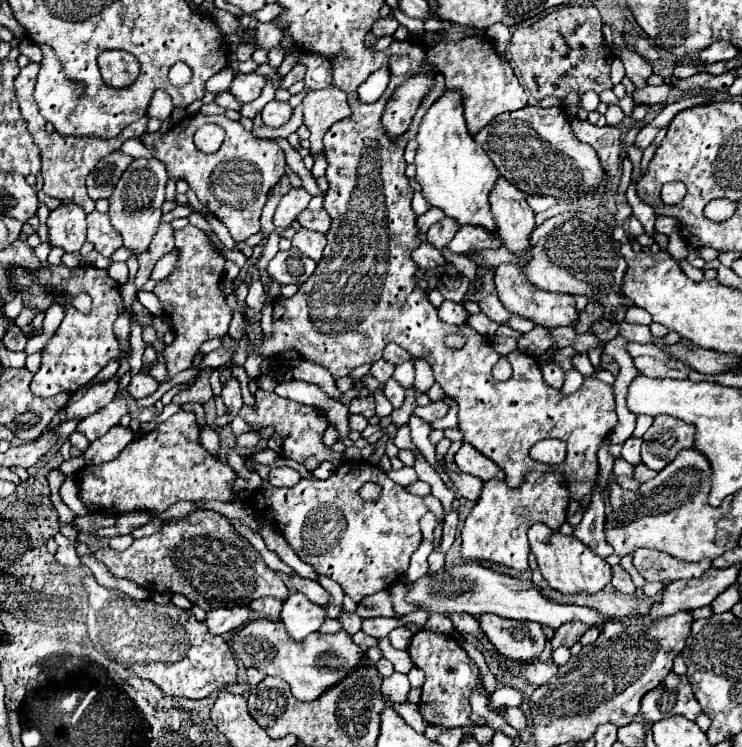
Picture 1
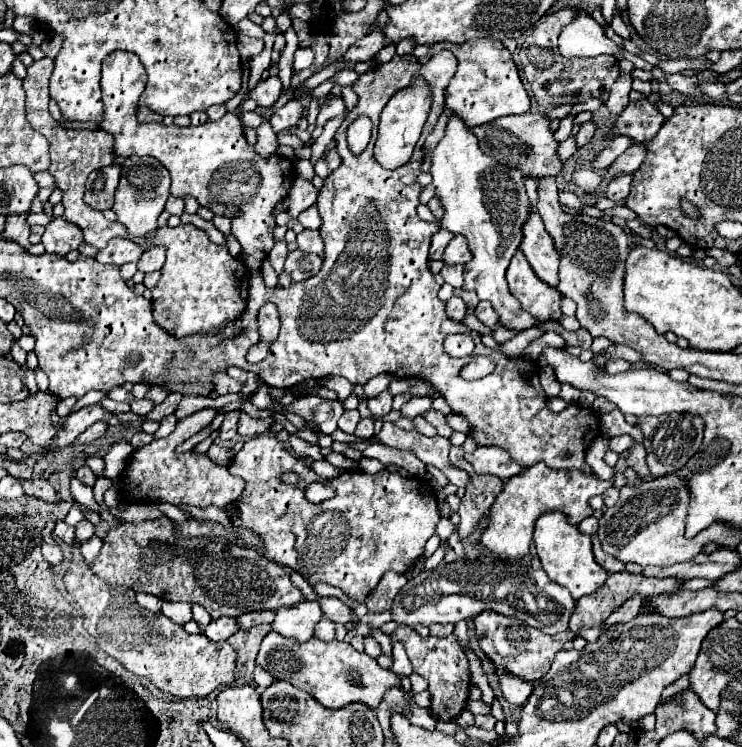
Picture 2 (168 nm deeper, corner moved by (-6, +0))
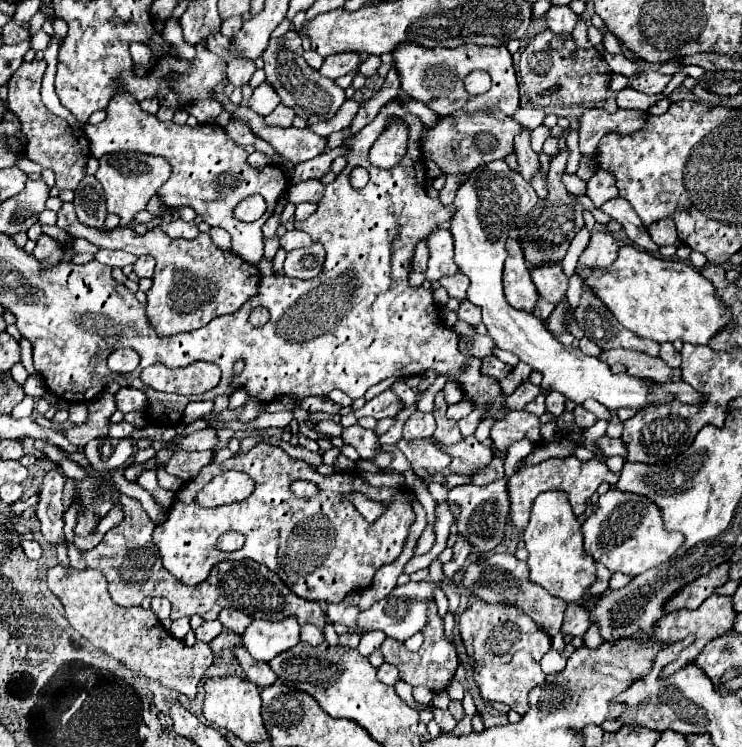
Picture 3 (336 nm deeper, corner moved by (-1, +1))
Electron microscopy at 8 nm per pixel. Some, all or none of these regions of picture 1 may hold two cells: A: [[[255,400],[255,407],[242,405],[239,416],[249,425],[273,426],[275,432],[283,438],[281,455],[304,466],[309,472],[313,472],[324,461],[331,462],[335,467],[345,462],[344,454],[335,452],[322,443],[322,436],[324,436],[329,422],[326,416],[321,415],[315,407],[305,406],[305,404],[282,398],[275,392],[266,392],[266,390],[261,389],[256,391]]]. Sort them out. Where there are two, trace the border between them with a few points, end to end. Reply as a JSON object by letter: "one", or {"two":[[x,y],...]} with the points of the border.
{"A":"one"}

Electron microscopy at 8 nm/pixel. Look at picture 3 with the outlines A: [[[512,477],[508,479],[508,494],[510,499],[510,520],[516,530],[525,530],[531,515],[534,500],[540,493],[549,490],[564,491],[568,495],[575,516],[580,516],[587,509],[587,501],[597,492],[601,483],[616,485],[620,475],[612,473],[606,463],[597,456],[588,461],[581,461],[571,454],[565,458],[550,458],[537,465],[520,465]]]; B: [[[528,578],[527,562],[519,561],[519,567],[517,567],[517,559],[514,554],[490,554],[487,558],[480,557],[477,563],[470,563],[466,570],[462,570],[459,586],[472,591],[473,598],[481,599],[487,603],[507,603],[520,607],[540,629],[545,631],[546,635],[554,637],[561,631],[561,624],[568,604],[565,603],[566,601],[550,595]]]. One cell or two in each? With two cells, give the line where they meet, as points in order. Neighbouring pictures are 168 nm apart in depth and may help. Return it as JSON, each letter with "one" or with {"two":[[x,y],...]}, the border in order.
{"A":"one","B":"one"}

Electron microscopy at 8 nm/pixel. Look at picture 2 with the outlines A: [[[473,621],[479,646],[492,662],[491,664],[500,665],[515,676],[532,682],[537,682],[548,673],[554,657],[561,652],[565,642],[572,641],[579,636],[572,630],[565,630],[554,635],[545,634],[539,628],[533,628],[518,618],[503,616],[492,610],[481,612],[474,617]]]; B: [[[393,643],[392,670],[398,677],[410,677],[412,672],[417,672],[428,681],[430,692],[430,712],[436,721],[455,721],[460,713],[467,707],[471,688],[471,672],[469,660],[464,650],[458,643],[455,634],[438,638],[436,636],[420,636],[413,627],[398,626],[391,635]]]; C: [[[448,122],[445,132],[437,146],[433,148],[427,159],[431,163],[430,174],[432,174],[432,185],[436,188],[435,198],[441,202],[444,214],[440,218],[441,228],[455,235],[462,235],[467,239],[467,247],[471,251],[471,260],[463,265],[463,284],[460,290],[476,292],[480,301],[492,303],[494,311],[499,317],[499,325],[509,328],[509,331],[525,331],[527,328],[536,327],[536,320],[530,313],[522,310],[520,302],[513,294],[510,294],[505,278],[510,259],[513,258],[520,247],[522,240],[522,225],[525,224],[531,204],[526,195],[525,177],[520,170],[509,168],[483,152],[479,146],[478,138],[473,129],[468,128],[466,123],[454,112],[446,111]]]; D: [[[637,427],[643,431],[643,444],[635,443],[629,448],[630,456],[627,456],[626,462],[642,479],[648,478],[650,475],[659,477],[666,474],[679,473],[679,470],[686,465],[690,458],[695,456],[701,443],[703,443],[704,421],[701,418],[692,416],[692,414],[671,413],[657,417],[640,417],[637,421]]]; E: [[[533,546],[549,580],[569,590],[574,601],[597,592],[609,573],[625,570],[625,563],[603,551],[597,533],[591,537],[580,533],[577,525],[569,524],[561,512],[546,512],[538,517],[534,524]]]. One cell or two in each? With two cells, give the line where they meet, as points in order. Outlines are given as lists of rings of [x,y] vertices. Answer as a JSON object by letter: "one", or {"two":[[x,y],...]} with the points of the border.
{"A":"one","B":{"two":[[393,643],[399,640],[404,645],[413,671]]},"C":"one","D":{"two":[[643,444],[646,466],[651,474]]},"E":{"two":[[591,537],[591,550],[594,559],[609,572]]}}

